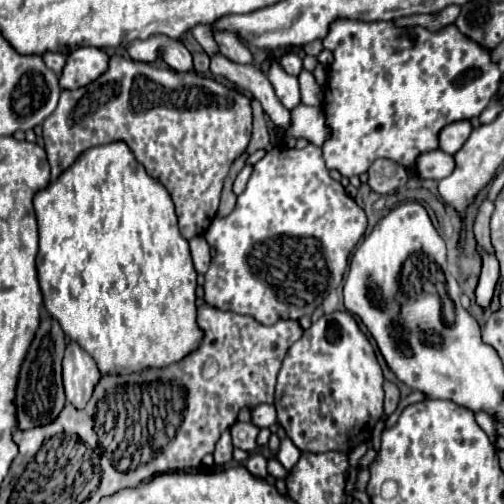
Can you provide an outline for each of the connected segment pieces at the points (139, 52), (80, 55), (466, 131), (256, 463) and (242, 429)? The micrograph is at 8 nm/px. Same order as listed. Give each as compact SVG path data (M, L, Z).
M165 35L137 39L131 45L127 45L127 53L131 59L145 61L145 63L155 63L155 61L163 59L163 63L175 71L191 71L193 69L191 53L185 49L185 45L181 41L165 37Z
M77 47L69 53L63 73L59 75L61 89L79 89L95 81L107 69L107 53L97 47Z
M459 121L459 123L451 123L451 125L443 127L443 131L439 135L439 149L449 155L455 155L465 145L471 131L473 131L473 127L469 121Z
M259 453L250 455L249 459L247 459L247 463L245 463L245 467L247 467L247 469L251 471L251 475L255 475L255 477L265 479L265 477L268 476L267 459Z
M235 423L231 427L231 435L233 435L233 445L247 451L247 453L253 453L257 449L257 433L259 433L259 427L255 427L253 423Z

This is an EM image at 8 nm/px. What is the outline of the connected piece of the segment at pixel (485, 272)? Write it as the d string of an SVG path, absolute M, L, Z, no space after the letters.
M477 245L477 253L481 255L481 275L479 275L479 283L475 289L475 297L481 307L487 307L493 297L495 285L499 281L499 263L495 255L485 251L481 245Z

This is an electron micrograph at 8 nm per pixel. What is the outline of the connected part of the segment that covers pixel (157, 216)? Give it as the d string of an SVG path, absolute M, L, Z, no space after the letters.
M113 141L109 145L91 147L79 155L79 159L67 167L55 181L51 181L45 189L39 189L33 197L37 223L39 223L39 253L37 253L37 277L43 293L43 305L49 311L53 319L59 321L65 335L69 339L77 341L99 365L101 373L117 373L125 375L127 371L143 371L143 367L165 367L167 363L175 363L183 359L187 353L191 353L197 345L203 333L199 331L195 323L197 305L195 305L195 287L197 287L197 271L191 261L189 243L183 239L177 227L177 215L175 205L171 201L171 195L167 189L147 173L147 169L135 159L133 151L125 141Z

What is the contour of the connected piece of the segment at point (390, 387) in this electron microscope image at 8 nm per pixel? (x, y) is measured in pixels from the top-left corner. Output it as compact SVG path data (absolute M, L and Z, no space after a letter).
M385 381L383 383L383 389L385 389L385 417L383 421L397 409L397 403L399 403L399 389L395 383L391 381Z

